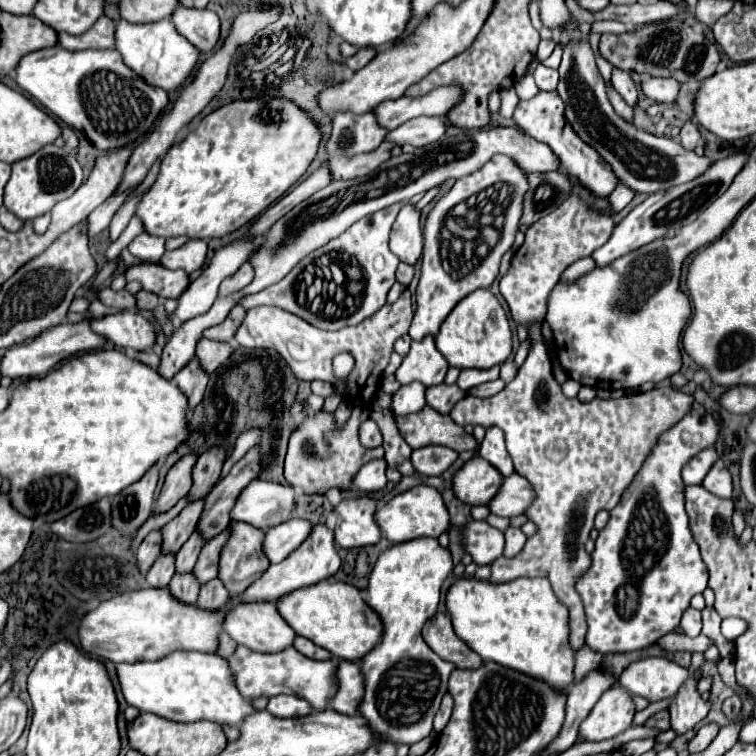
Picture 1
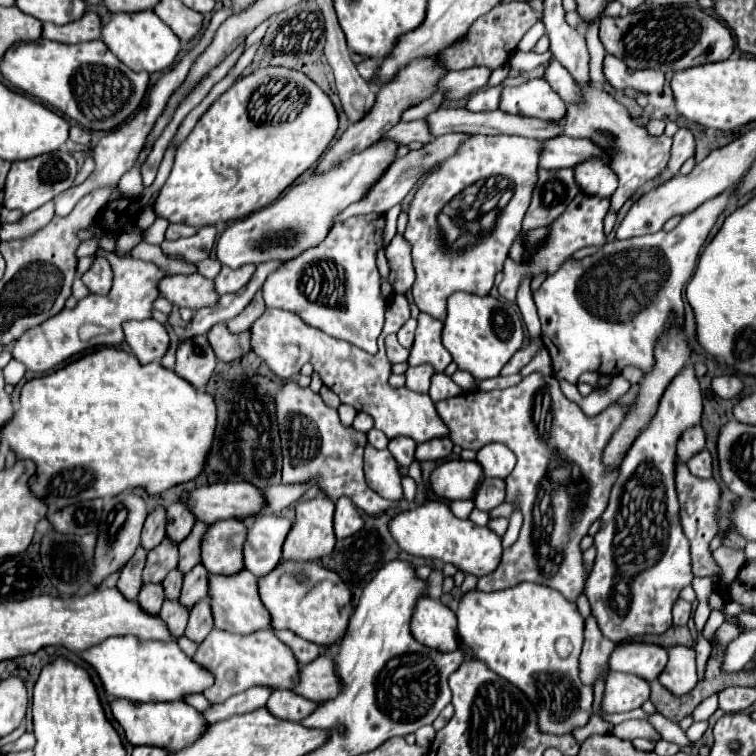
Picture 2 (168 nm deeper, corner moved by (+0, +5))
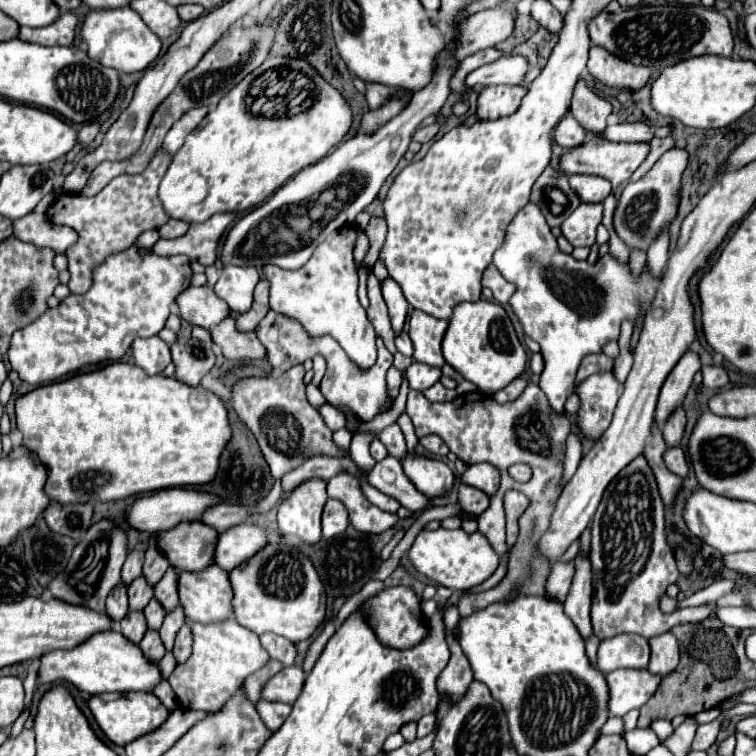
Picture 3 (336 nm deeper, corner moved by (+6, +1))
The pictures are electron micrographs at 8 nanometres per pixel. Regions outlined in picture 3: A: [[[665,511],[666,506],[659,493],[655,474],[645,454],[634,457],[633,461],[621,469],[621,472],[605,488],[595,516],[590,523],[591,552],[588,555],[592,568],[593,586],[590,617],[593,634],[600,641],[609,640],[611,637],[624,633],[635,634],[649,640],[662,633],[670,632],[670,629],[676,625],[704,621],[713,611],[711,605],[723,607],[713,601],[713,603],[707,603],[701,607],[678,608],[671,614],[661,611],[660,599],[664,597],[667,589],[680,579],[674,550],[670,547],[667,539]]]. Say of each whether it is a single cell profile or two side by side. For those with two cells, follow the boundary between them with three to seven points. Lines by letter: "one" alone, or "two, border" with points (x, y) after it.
A: one

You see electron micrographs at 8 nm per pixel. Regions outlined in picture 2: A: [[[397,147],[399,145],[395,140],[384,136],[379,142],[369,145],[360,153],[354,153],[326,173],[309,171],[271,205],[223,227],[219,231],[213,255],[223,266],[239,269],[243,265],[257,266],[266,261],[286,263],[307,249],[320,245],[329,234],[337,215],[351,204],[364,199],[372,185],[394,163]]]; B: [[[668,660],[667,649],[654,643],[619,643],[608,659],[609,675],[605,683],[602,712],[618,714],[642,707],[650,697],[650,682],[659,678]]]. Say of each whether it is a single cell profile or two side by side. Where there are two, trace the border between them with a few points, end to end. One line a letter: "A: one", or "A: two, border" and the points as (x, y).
A: one
B: two, border (608, 671), (614, 670), (635, 674), (649, 682)

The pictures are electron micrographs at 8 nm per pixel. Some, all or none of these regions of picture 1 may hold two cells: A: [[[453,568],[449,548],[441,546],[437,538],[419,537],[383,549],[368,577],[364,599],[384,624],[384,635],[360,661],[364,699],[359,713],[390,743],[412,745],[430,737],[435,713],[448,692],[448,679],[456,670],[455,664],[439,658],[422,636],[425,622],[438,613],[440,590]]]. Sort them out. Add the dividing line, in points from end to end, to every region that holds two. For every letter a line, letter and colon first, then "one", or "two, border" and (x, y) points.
A: one

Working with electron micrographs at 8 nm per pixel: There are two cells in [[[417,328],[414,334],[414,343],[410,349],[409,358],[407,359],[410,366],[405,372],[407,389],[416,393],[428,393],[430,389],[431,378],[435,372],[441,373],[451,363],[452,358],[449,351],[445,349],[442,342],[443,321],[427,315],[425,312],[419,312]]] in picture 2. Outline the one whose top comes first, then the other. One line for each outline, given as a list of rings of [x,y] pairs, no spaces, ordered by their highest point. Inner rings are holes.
[[[419,312],[417,328],[414,334],[414,343],[410,349],[408,365],[429,364],[435,372],[441,373],[451,363],[452,358],[449,351],[445,349],[442,342],[443,321]]]
[[[432,365],[410,366],[406,371],[404,374],[406,375],[406,388],[416,393],[428,393],[431,378],[433,378],[435,373]]]

